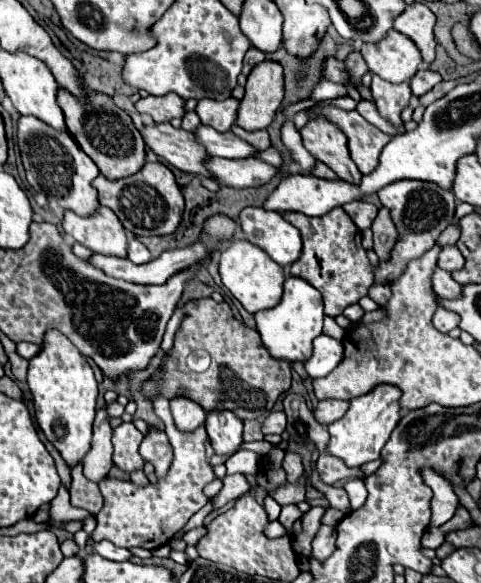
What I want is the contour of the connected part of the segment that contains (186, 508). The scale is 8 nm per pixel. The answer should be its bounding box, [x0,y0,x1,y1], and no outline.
[91,397,215,549]

